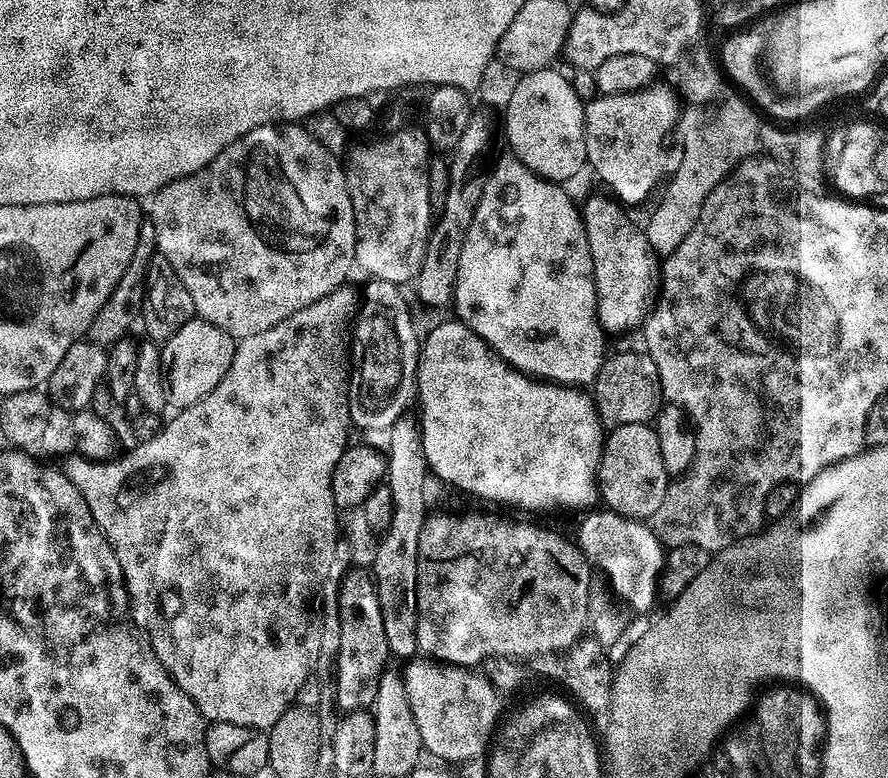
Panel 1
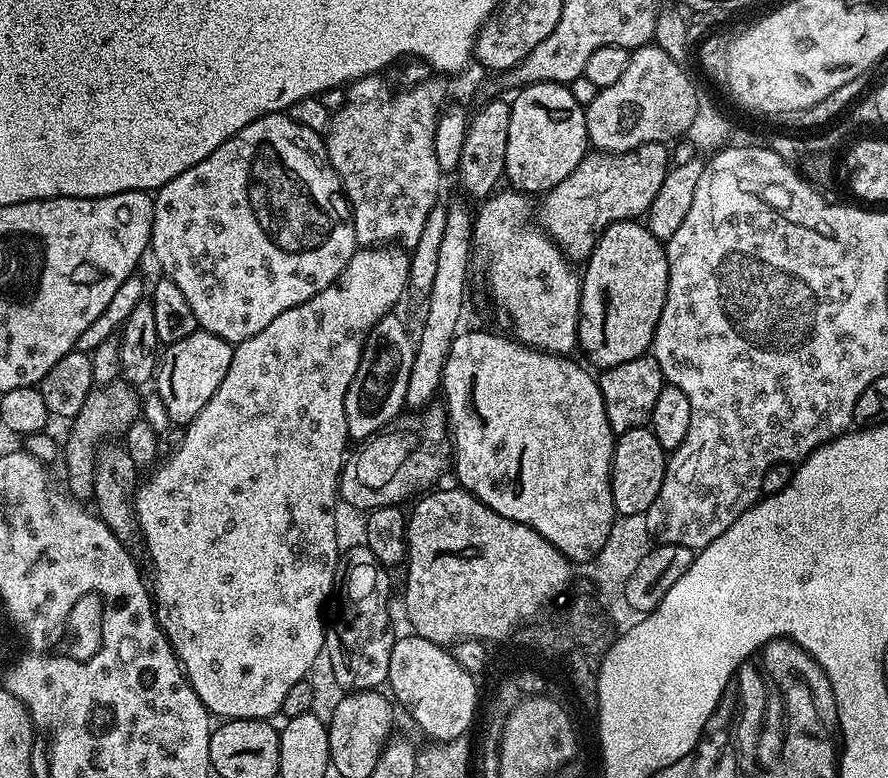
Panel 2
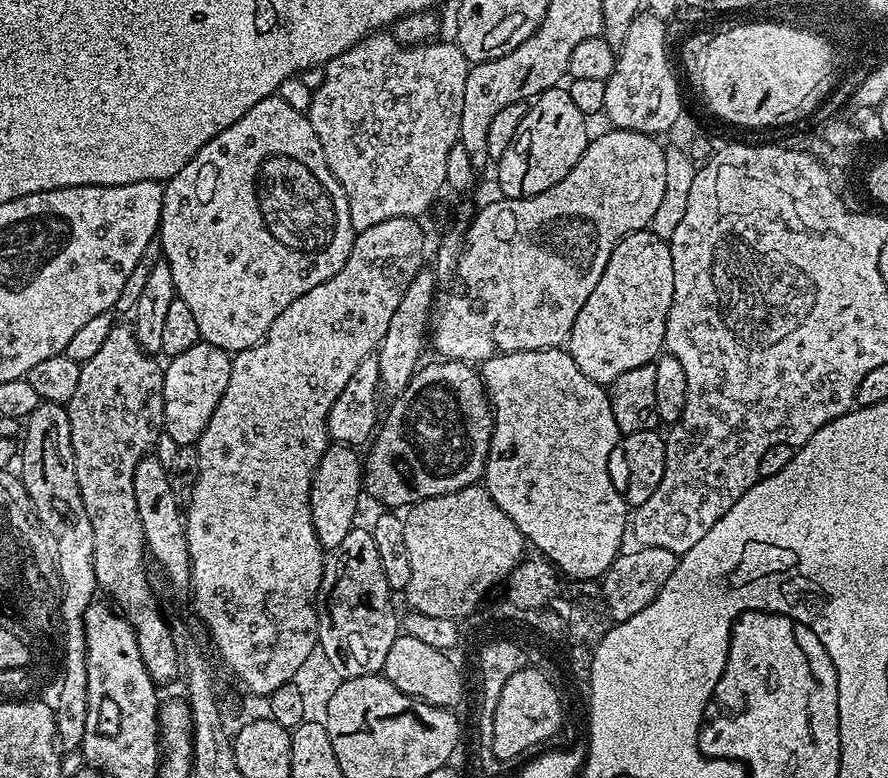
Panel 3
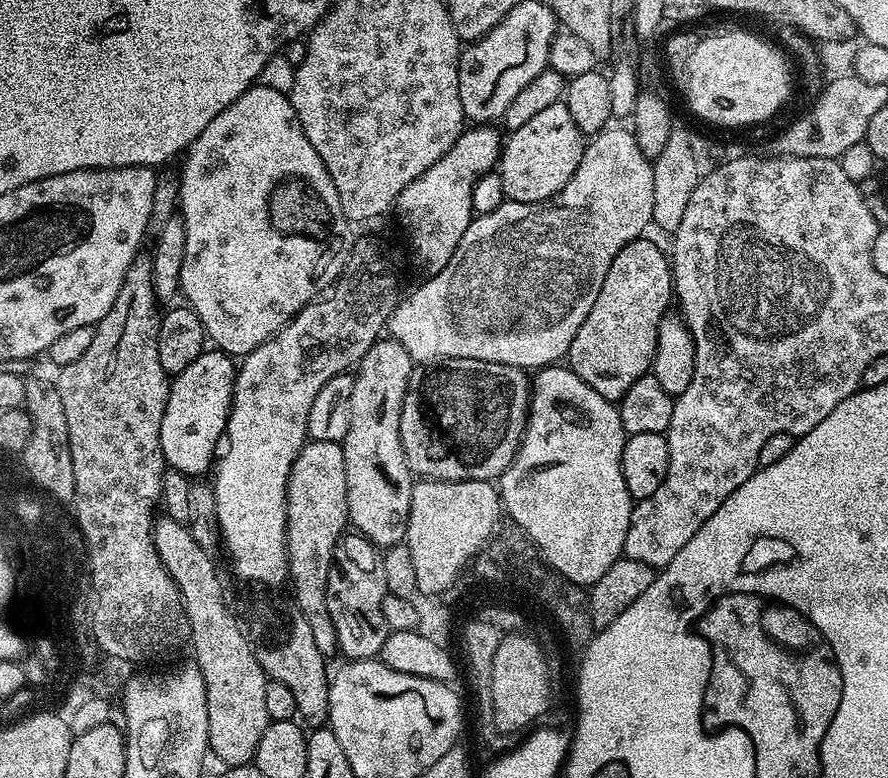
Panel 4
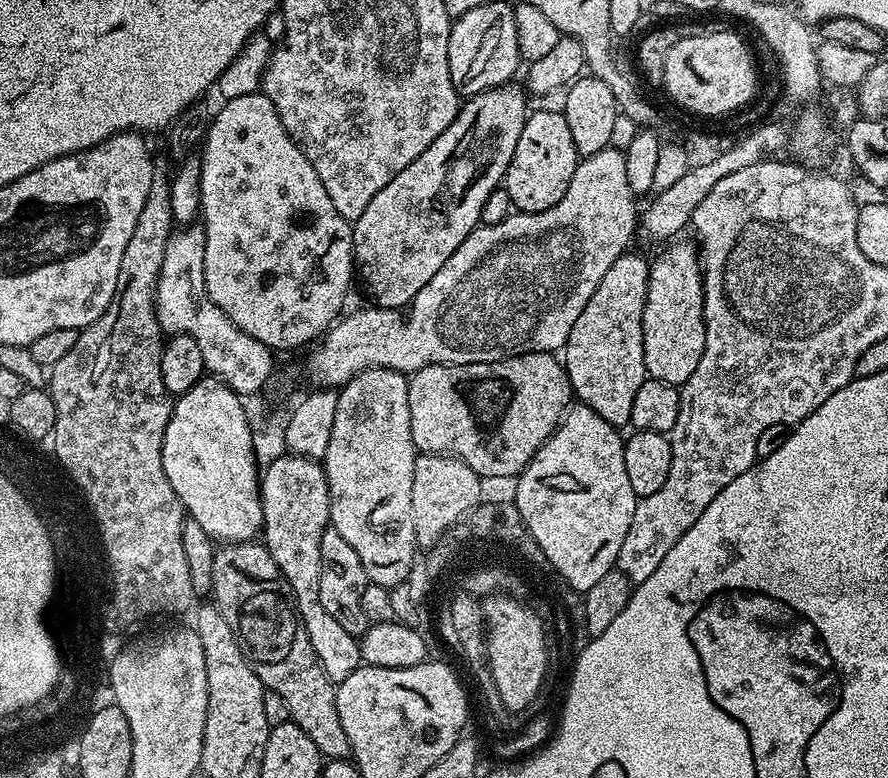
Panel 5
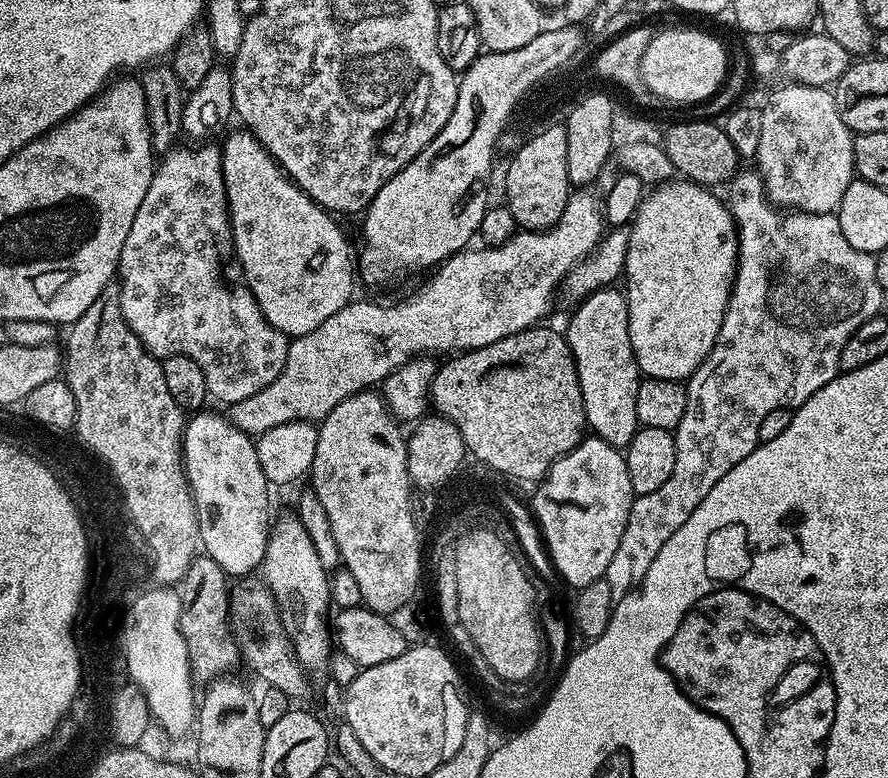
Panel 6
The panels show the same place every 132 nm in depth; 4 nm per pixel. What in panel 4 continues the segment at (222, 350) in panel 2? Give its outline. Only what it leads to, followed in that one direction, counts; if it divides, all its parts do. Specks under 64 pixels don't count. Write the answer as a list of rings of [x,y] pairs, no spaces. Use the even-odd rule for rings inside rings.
[[[206,350],[194,358],[186,370],[171,377],[160,435],[164,463],[171,471],[189,478],[200,478],[207,468],[209,471],[213,467],[218,445],[228,427],[236,370],[237,365],[227,352]]]

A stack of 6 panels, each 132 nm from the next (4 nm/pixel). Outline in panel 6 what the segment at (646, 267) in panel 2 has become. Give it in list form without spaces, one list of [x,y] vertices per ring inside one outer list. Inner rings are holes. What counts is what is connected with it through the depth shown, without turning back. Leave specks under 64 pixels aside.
[[[609,286],[579,301],[576,313],[568,320],[566,339],[582,390],[587,427],[610,446],[624,450],[640,427],[638,386],[642,373],[630,346],[628,297],[618,289]]]

